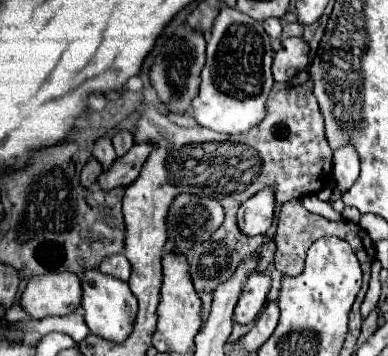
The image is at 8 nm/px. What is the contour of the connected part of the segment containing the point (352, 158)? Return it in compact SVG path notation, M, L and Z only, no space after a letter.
M354 145L338 147L334 151L332 165L334 165L334 179L338 183L336 193L350 189L354 185L354 181L358 179L358 173L360 173L360 159L358 159L358 153L354 151Z

